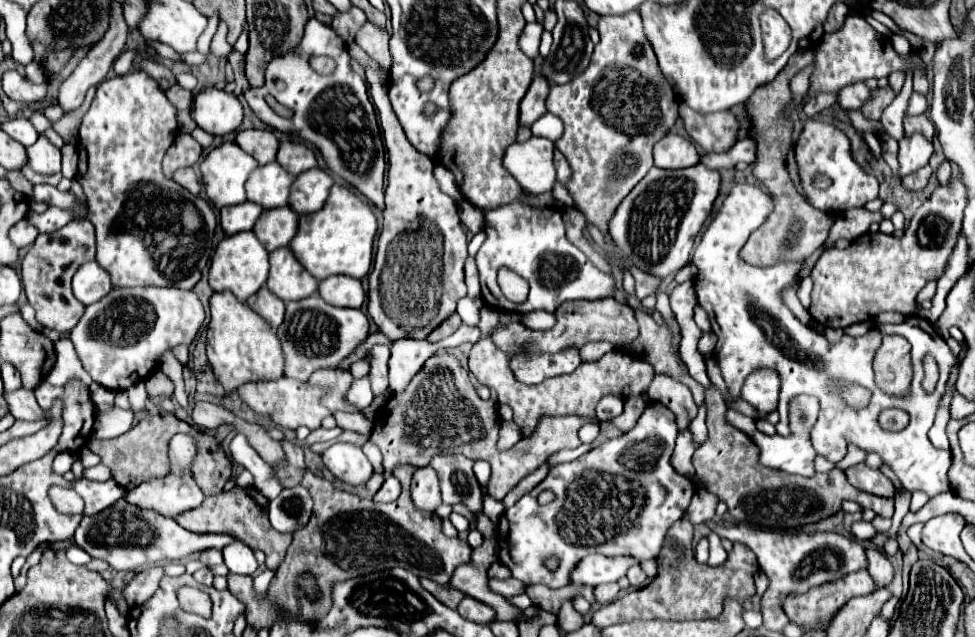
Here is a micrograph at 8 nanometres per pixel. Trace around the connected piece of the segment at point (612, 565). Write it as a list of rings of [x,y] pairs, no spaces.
[[[587,556],[579,562],[579,566],[573,572],[573,584],[603,584],[603,582],[617,582],[627,574],[631,566],[639,564],[633,556]]]

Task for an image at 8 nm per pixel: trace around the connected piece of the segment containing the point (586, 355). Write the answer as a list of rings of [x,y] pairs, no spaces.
[[[593,342],[593,344],[585,344],[579,354],[581,360],[599,360],[603,354],[607,354],[609,350],[613,350],[613,346],[609,346],[609,342]]]

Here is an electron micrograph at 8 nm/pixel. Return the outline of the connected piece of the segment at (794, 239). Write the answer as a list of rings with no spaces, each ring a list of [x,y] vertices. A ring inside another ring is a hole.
[[[810,49],[801,50],[789,60],[785,70],[777,74],[777,78],[763,88],[757,88],[753,96],[749,98],[749,114],[753,118],[753,138],[757,142],[757,160],[753,174],[757,180],[761,180],[773,198],[773,212],[767,216],[767,220],[761,224],[759,230],[755,230],[747,244],[741,248],[741,258],[753,266],[775,266],[781,262],[803,262],[809,258],[817,248],[823,246],[827,240],[827,234],[833,226],[833,218],[821,210],[815,210],[807,204],[805,196],[799,194],[793,186],[793,182],[787,176],[785,168],[785,154],[791,148],[791,118],[787,116],[787,108],[791,106],[791,90],[789,90],[789,78],[791,74],[799,72],[801,68],[812,63],[814,52]]]

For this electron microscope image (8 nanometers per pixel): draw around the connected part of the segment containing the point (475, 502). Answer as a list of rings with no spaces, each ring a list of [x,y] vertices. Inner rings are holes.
[[[455,454],[455,456],[433,456],[429,464],[441,482],[441,494],[445,504],[463,502],[471,512],[479,512],[483,504],[481,486],[473,472],[473,460]]]

